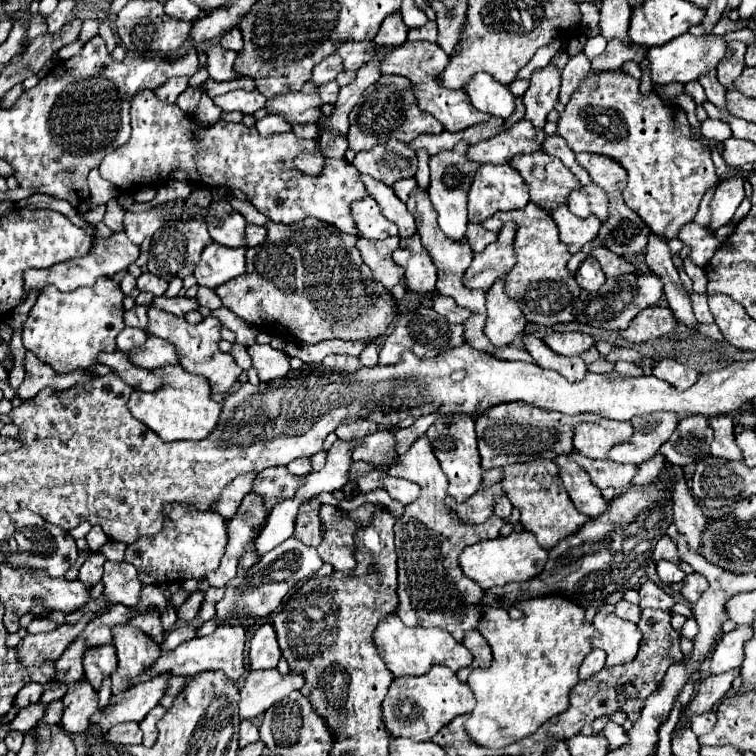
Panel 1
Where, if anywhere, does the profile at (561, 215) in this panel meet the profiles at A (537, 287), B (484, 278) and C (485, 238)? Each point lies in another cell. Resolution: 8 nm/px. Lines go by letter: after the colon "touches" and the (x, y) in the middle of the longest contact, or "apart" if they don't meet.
A: touches (559, 234)
B: apart
C: apart

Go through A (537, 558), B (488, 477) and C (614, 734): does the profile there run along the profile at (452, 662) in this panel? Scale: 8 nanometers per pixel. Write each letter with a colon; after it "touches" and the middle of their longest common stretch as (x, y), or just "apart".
A: apart
B: apart
C: apart

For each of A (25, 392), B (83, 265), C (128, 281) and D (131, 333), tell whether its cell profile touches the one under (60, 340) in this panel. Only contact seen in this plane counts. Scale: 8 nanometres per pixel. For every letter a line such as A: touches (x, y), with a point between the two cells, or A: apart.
A: touches (52, 367)
B: touches (76, 287)
C: touches (121, 290)
D: touches (116, 337)

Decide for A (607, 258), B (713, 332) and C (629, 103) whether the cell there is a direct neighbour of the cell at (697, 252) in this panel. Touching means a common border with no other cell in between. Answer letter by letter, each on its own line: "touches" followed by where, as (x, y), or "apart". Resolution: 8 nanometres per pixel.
A: apart
B: apart
C: touches (683, 226)

